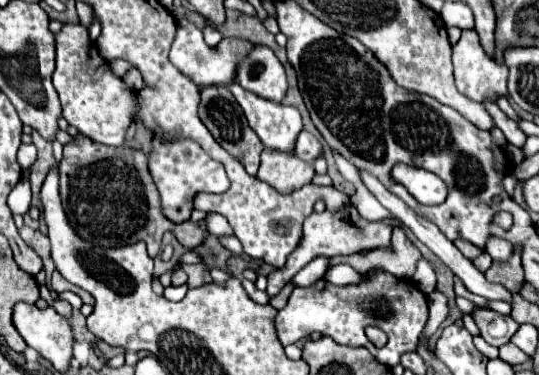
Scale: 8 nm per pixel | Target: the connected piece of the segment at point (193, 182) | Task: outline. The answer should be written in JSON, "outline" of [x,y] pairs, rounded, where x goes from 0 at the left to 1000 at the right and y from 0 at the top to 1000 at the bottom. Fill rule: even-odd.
{"outline":[[[284,365],[276,408],[276,461],[299,520],[299,563],[321,595],[351,589],[358,568],[358,531],[365,515],[417,515],[425,504],[425,472],[414,440],[391,424],[362,376],[354,371],[299,371]]]}

